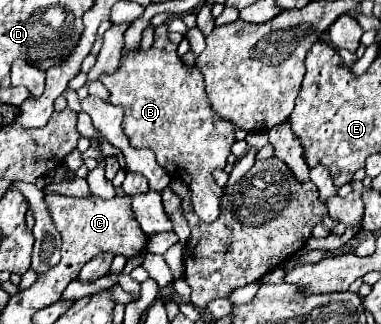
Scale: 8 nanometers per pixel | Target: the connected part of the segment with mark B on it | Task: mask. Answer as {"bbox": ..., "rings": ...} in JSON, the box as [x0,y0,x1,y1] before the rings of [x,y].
{"bbox":[99,25,235,223],"rings":[[[159,25],[155,29],[155,41],[147,51],[139,47],[127,51],[127,55],[121,57],[119,69],[111,75],[103,75],[99,81],[109,91],[109,103],[125,109],[123,131],[129,137],[131,147],[151,149],[157,157],[157,163],[167,173],[171,173],[173,179],[183,181],[191,189],[193,211],[199,215],[199,219],[203,219],[205,223],[215,221],[219,217],[219,199],[223,189],[213,181],[213,171],[225,169],[227,157],[231,155],[231,145],[235,143],[235,125],[223,121],[221,117],[215,117],[205,92],[203,75],[199,73],[199,69],[189,67],[181,61],[181,57],[177,55],[177,45],[167,37],[167,25]]]}

